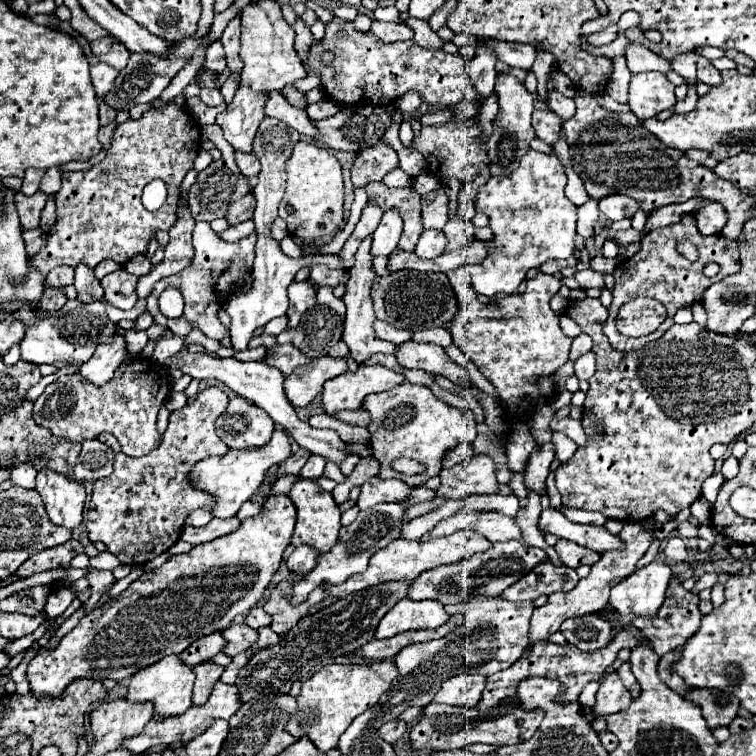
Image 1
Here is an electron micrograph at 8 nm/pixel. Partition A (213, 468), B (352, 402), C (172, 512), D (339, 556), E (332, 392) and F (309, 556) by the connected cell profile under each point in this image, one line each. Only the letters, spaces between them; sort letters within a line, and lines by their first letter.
A
B E
C
D
F

